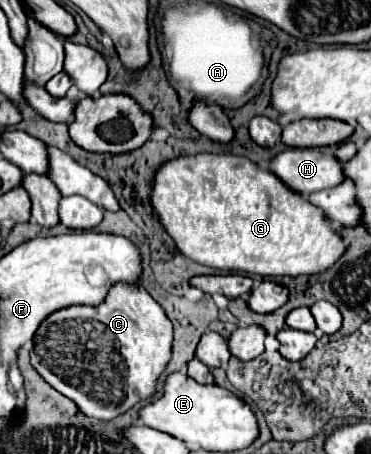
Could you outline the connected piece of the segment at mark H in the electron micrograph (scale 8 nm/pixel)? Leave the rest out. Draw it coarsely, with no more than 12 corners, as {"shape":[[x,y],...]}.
{"shape":[[286,148],[270,172],[300,196],[344,180],[318,148]]}

